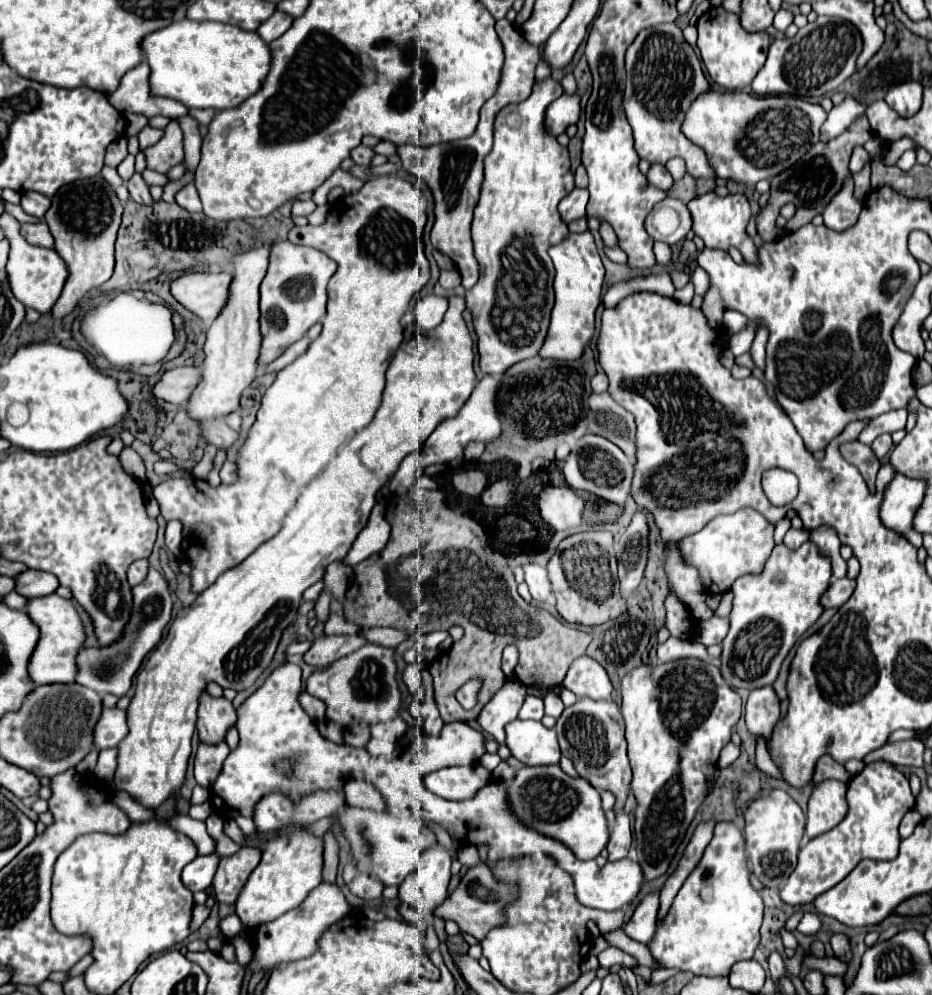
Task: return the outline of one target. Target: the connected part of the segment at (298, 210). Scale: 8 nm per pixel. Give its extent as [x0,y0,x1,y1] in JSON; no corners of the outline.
[292,200,316,216]

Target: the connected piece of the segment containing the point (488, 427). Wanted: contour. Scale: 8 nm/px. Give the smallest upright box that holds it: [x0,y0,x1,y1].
[418,376,500,466]

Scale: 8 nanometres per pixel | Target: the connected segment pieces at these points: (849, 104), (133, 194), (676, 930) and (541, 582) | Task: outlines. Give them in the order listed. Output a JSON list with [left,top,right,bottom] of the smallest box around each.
[[820,98,866,142],[126,172,154,204],[648,822,762,976],[524,564,550,602]]

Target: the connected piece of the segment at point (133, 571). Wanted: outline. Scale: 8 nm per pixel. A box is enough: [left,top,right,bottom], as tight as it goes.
[128,560,148,586]

